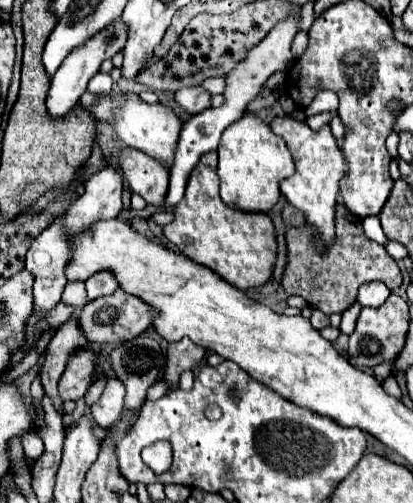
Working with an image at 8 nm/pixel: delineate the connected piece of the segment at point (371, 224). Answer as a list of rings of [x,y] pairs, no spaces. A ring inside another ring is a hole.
[[[368,216],[364,219],[364,233],[366,233],[372,241],[376,241],[376,243],[382,243],[382,245],[384,245],[384,243],[388,241],[386,235],[384,235],[384,231],[382,231],[378,216]]]

